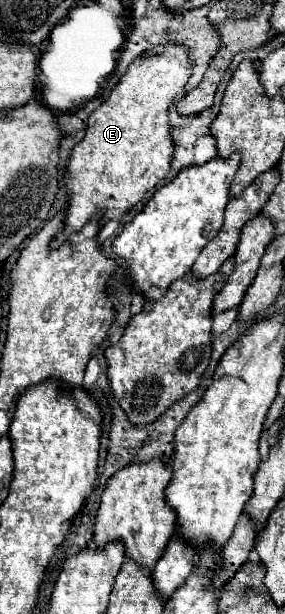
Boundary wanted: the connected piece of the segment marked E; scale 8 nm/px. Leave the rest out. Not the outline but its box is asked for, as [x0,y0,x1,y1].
[61,43,193,235]

